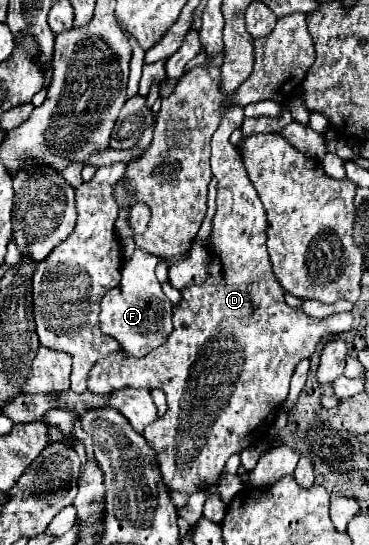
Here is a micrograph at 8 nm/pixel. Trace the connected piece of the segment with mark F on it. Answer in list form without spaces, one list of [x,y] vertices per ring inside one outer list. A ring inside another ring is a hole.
[[[136,248],[134,254],[122,266],[122,280],[118,288],[112,288],[102,298],[100,330],[122,346],[130,356],[142,358],[156,346],[164,344],[166,336],[172,332],[172,302],[164,296],[160,282],[156,280],[154,268],[160,262],[158,256]],[[154,328],[154,330],[152,330]],[[154,332],[154,334],[152,334]]]

